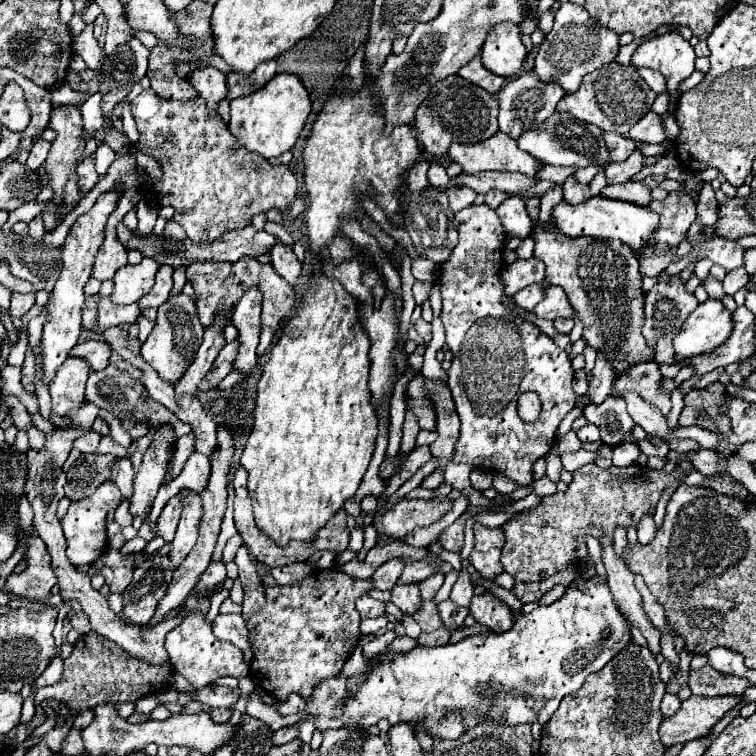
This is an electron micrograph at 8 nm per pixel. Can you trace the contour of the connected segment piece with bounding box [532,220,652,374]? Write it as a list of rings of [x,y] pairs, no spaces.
[[[538,220],[534,222],[534,228],[532,228],[532,238],[534,238],[534,242],[536,242],[534,258],[538,258],[538,260],[542,260],[542,262],[546,264],[546,282],[548,282],[548,284],[554,284],[554,286],[560,286],[560,288],[566,290],[566,294],[568,294],[568,298],[570,298],[570,304],[572,304],[574,310],[576,310],[576,318],[584,324],[584,334],[582,334],[582,336],[586,338],[586,342],[588,342],[590,346],[594,346],[596,350],[602,350],[602,352],[606,352],[606,354],[610,356],[610,360],[614,362],[614,370],[616,370],[616,374],[620,374],[622,370],[630,368],[632,364],[648,362],[648,360],[652,358],[652,348],[646,346],[646,340],[644,340],[644,336],[642,336],[642,332],[640,332],[640,328],[642,328],[642,324],[644,324],[644,294],[642,294],[642,274],[640,274],[640,270],[638,270],[638,260],[634,258],[634,252],[630,252],[630,248],[628,248],[626,244],[618,242],[618,240],[596,240],[596,238],[552,238],[552,232],[556,232],[556,230],[552,230],[552,228],[544,228]]]

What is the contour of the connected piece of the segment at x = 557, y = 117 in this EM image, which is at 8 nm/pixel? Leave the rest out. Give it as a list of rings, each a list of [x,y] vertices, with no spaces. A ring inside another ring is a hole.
[[[560,112],[550,116],[550,120],[546,120],[546,124],[542,124],[540,128],[524,132],[518,140],[518,146],[522,150],[526,150],[528,154],[532,154],[536,160],[554,164],[554,166],[574,166],[580,170],[580,168],[588,168],[588,166],[610,164],[610,156],[608,156],[610,152],[606,148],[602,130],[594,124],[580,122],[574,116],[560,114]]]

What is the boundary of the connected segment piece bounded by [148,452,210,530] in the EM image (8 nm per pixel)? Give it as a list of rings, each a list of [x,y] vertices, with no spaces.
[[[194,452],[194,454],[186,460],[180,476],[176,476],[168,486],[164,486],[164,490],[158,492],[158,496],[156,496],[154,504],[152,504],[150,518],[148,518],[150,530],[154,530],[154,520],[158,520],[164,504],[166,504],[174,494],[178,494],[178,490],[190,488],[190,490],[194,490],[194,492],[202,492],[202,490],[206,488],[208,476],[210,476],[210,460],[208,460],[206,456],[202,456],[200,452]]]

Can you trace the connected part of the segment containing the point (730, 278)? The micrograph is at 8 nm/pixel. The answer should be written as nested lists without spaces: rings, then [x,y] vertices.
[[[740,266],[736,270],[730,270],[726,274],[726,278],[724,278],[724,292],[730,294],[730,296],[734,296],[742,286],[748,284],[748,280],[750,280],[750,276],[748,276],[748,272],[746,272],[744,266]]]

